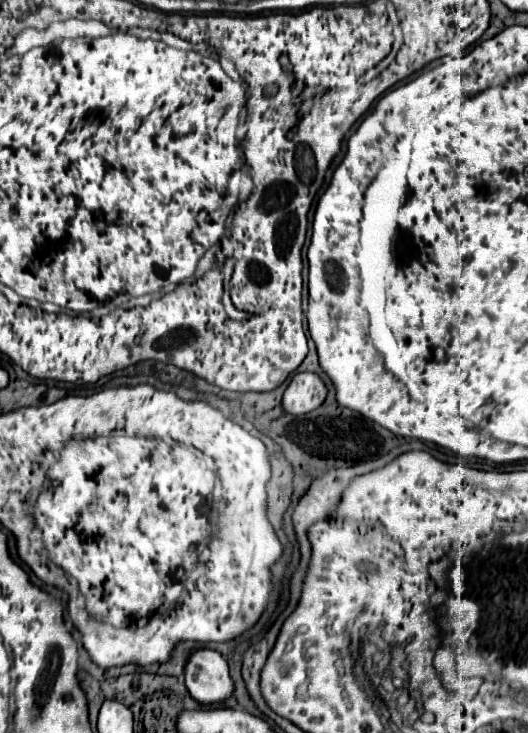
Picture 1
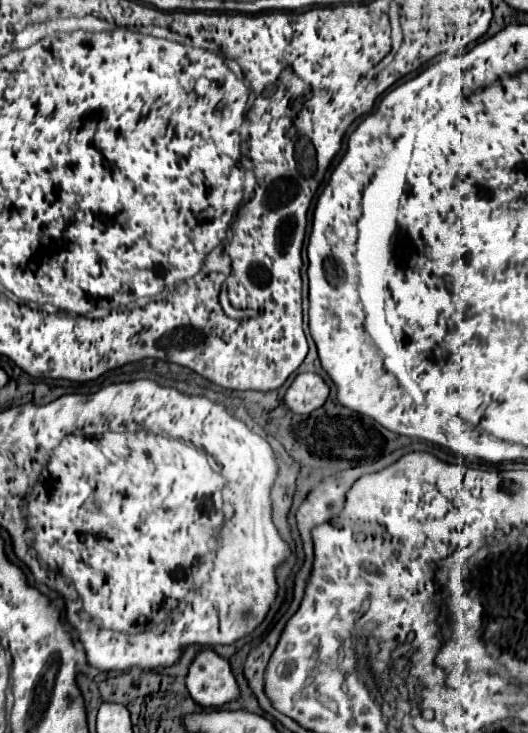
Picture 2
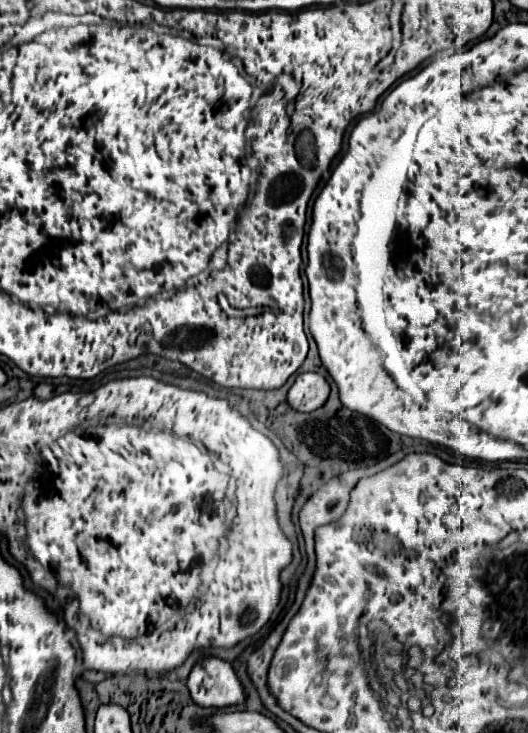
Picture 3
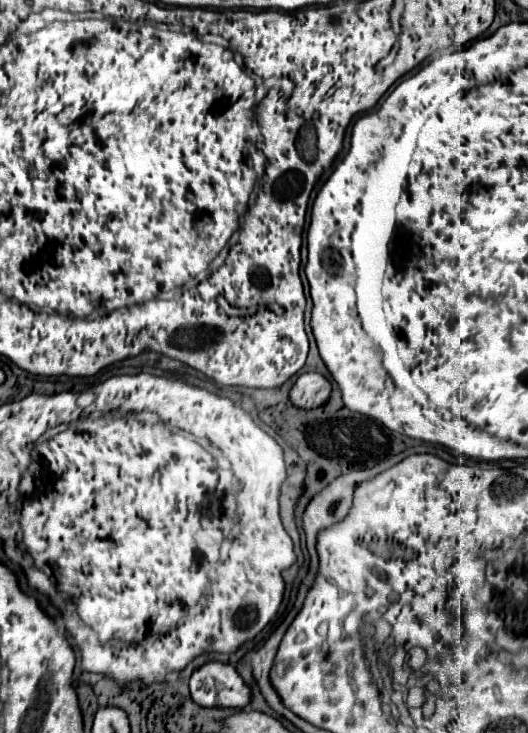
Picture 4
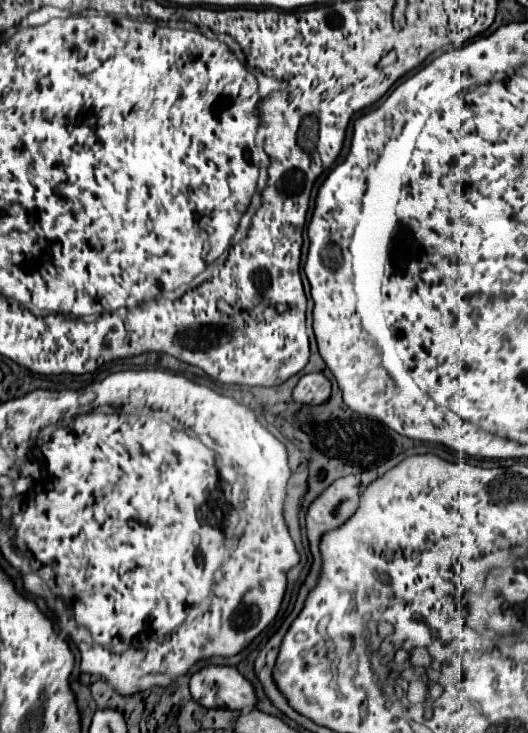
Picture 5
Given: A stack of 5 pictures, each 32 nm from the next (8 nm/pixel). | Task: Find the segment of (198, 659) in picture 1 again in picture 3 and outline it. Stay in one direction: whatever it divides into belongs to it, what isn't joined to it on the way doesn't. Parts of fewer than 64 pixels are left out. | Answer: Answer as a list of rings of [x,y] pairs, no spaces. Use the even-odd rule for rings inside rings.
[[[218,658],[196,664],[188,676],[188,688],[198,706],[224,708],[246,702],[246,690],[234,668]]]

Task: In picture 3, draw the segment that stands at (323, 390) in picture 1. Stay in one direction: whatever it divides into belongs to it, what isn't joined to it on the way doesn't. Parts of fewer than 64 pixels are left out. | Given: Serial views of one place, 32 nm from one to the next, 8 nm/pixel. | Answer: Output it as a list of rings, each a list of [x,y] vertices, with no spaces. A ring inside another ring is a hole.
[[[300,374],[288,392],[288,402],[298,412],[312,412],[323,406],[330,395],[330,384],[322,374]]]

